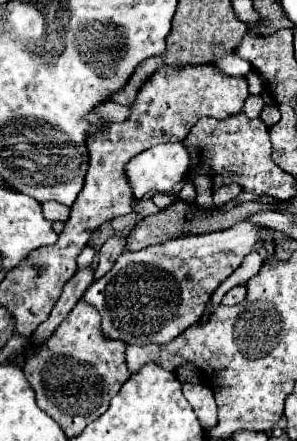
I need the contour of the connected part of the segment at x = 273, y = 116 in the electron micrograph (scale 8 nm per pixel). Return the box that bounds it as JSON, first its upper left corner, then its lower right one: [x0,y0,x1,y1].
[260,105,280,127]

